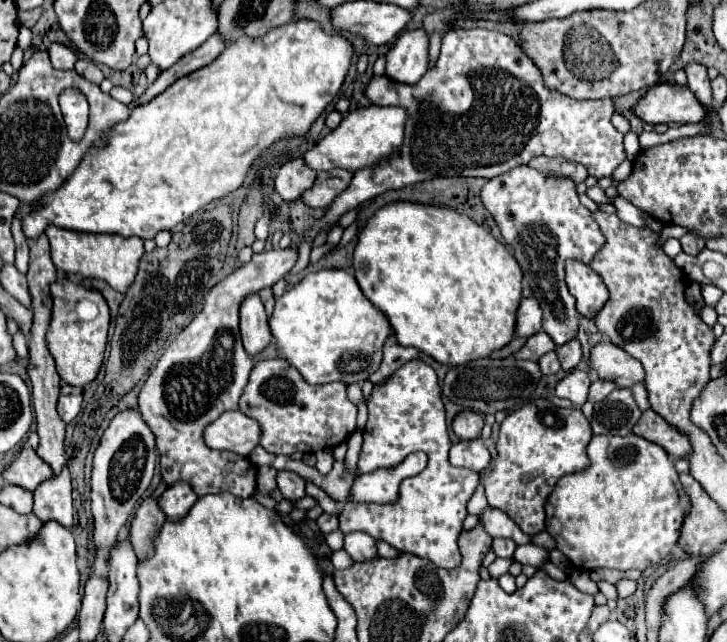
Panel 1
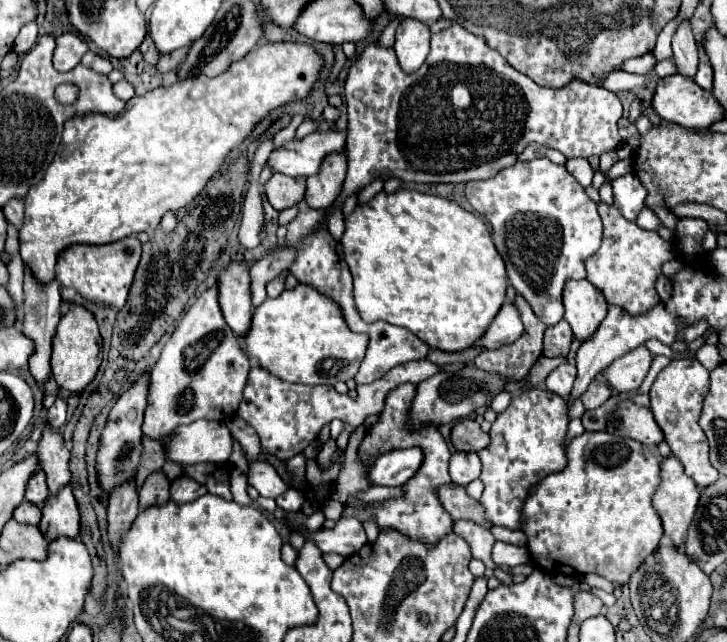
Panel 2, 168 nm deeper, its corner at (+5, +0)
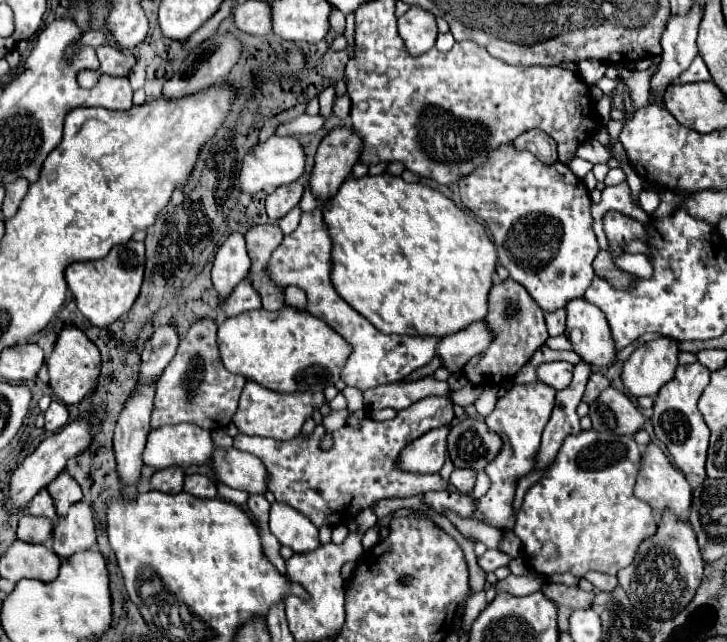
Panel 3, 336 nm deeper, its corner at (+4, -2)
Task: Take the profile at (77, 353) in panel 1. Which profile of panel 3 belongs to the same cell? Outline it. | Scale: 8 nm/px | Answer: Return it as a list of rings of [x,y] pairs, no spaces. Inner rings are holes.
[[[69,325],[59,333],[55,349],[47,359],[47,367],[51,377],[49,385],[55,397],[65,401],[67,405],[73,405],[73,403],[81,403],[87,397],[87,393],[95,389],[97,377],[101,371],[101,355],[99,355],[99,349],[89,341],[89,337],[81,329],[77,329],[75,325]]]

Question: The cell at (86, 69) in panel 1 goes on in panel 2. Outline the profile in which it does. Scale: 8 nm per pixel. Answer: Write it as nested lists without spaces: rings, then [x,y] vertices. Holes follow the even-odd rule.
[[[88,51],[84,57],[82,57],[82,61],[80,61],[82,65],[90,65],[96,73],[110,73],[112,71],[112,63],[108,61],[108,59],[104,59],[104,57],[100,57],[98,53],[94,53],[94,51]]]

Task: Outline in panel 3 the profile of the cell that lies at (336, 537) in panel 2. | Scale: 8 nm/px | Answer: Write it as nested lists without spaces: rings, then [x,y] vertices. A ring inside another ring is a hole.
[[[275,501],[271,505],[269,529],[281,545],[291,547],[295,553],[307,553],[319,547],[317,527],[305,515],[301,515],[301,511],[285,503]]]

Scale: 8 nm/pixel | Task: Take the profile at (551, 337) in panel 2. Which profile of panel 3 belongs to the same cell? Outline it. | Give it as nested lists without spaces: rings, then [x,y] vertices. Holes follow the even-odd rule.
[[[561,307],[553,313],[545,313],[545,321],[547,321],[547,329],[549,329],[551,337],[565,333],[565,307]]]

